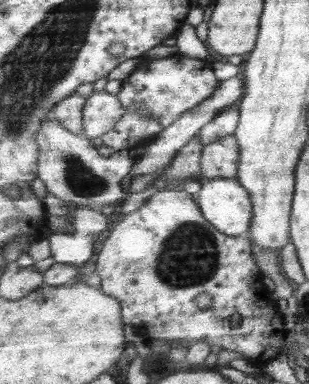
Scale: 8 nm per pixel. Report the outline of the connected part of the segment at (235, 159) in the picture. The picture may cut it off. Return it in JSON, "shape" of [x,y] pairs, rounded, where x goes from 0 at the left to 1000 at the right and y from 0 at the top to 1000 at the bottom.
{"shape":[[[761,349],[667,380],[654,406],[663,469],[767,466],[780,427],[780,388],[773,362]]]}

